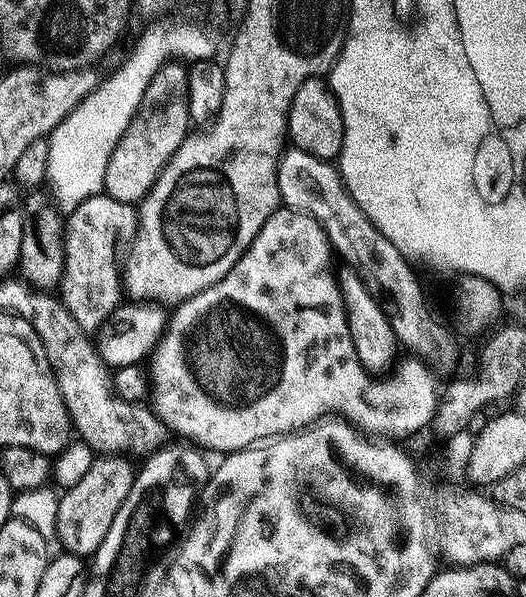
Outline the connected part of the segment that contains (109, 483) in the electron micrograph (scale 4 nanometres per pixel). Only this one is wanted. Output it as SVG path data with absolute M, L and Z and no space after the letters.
M103 455L92 460L89 471L81 475L75 485L66 490L64 497L58 498L57 523L54 536L59 537L62 548L74 557L90 558L95 554L101 541L109 532L109 527L117 524L121 510L132 496L131 485L135 481L136 470L131 469L119 455Z

